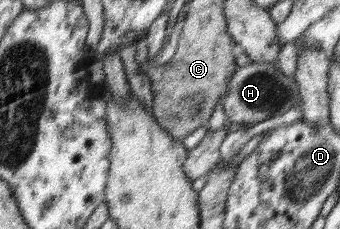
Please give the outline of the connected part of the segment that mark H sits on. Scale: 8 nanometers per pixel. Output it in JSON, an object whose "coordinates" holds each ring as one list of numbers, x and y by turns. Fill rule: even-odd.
{"coordinates":[[254,63,237,67,231,75,230,89,224,97,224,114,227,122,236,122,246,127,265,119,281,116,292,108,300,106,300,89,296,79,284,76,277,63]]}

